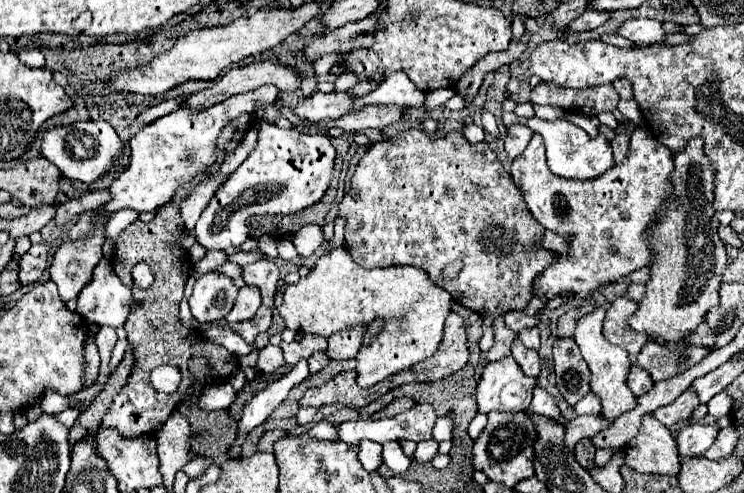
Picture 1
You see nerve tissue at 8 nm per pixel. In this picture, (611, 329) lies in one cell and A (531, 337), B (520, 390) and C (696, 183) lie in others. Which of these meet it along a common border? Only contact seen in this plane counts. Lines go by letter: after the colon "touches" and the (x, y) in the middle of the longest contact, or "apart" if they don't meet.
A: apart
B: apart
C: touches (633, 327)

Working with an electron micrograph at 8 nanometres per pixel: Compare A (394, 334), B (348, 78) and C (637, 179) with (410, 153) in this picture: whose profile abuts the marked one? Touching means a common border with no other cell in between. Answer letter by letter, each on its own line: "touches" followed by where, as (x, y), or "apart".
A: touches (428, 277)
B: apart
C: touches (524, 202)

